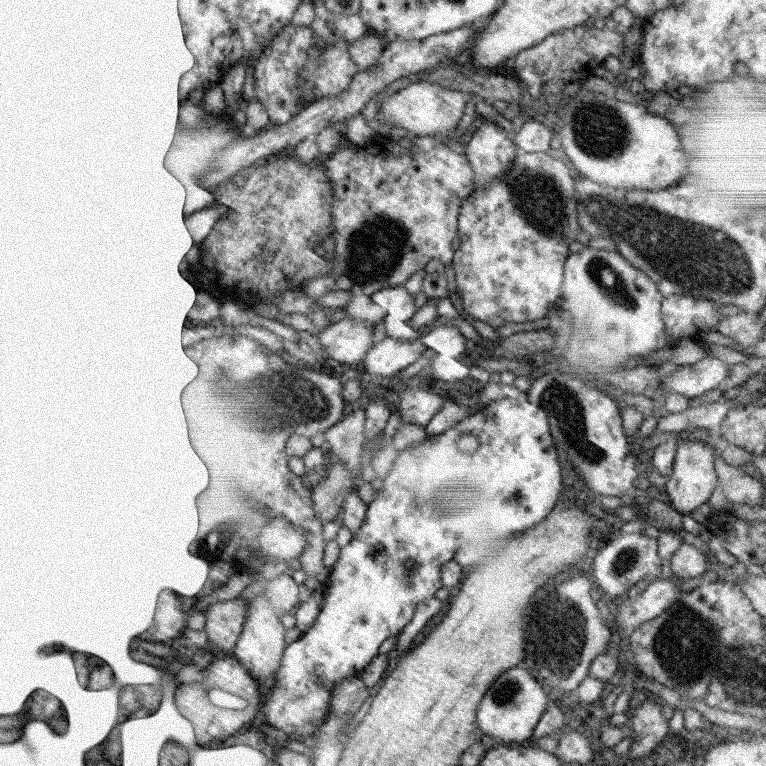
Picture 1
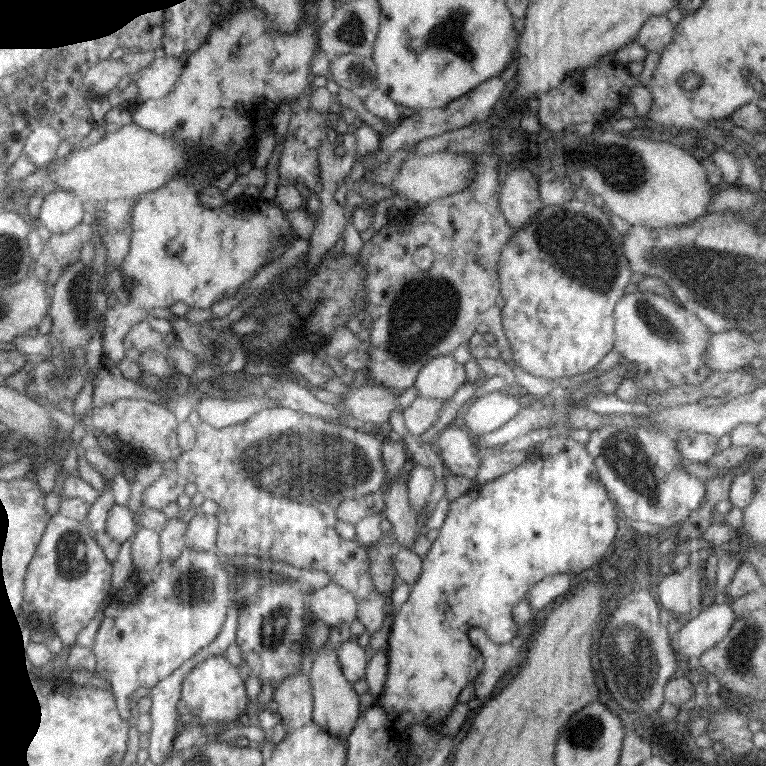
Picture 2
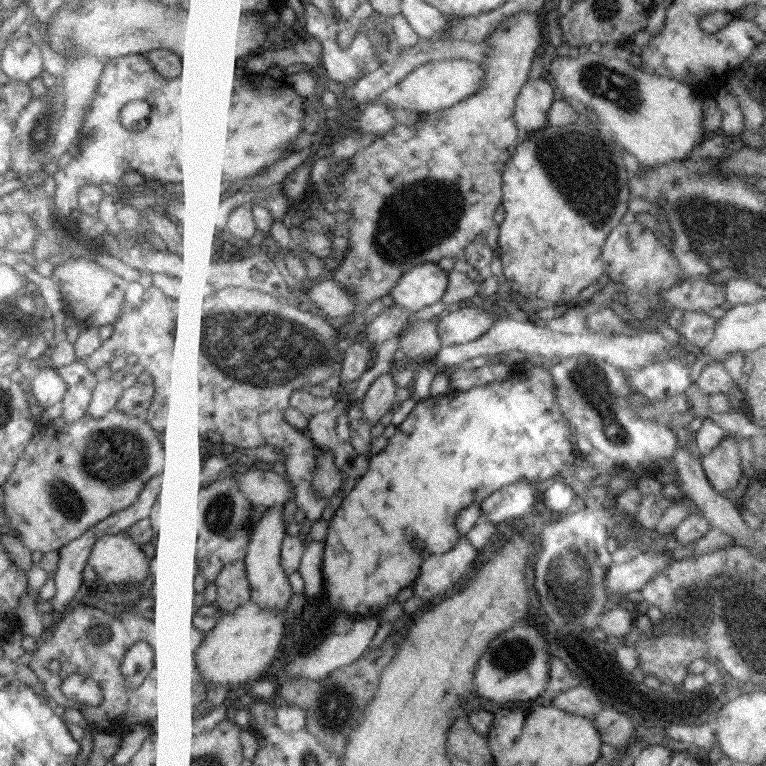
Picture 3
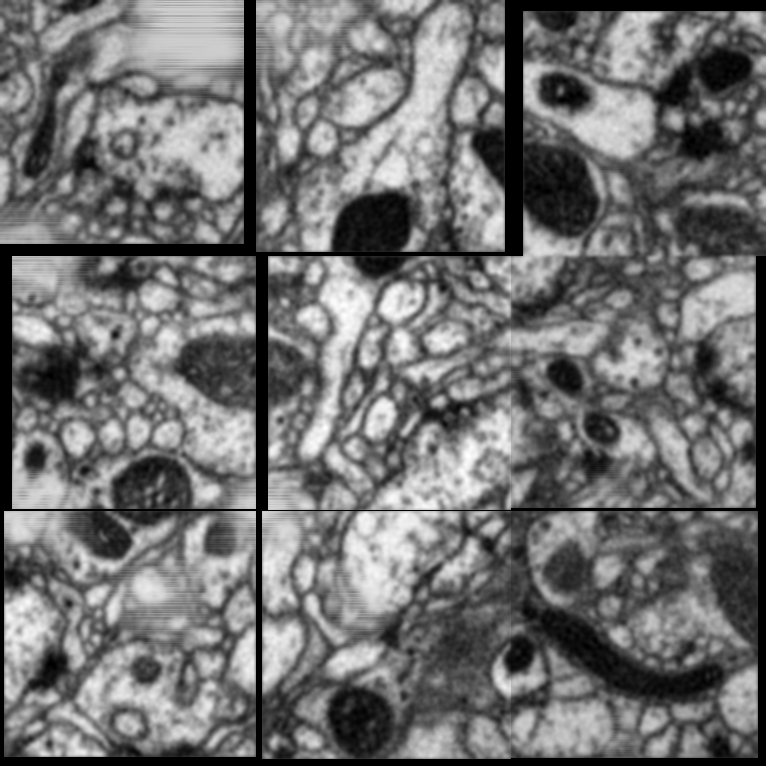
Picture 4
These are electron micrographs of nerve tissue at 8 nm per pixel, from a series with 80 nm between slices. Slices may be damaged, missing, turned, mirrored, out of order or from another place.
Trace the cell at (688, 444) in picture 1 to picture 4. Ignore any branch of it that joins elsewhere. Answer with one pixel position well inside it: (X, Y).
(707, 457)

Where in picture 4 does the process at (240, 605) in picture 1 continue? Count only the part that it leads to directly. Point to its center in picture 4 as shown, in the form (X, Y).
(243, 609)

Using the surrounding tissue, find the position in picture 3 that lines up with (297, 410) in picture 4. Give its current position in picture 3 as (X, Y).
(293, 387)

